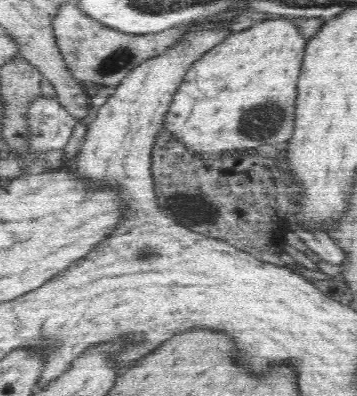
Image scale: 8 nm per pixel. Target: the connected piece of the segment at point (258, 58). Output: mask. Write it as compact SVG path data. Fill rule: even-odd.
M283 16L261 21L240 32L230 33L219 45L215 45L191 65L174 93L164 117L163 130L168 131L186 149L194 151L203 160L214 160L232 150L286 143L295 125L293 121L297 81L307 42L292 20Z

